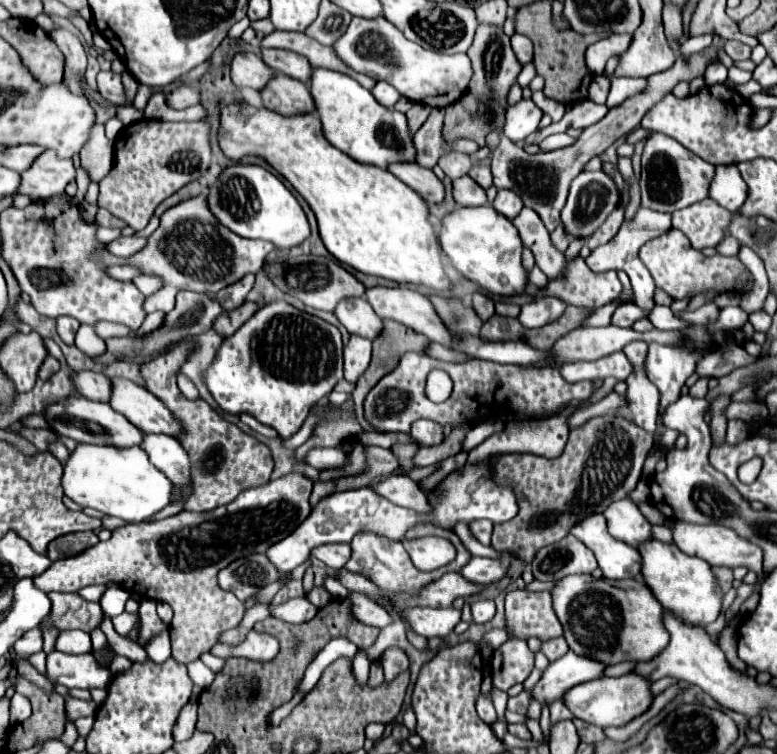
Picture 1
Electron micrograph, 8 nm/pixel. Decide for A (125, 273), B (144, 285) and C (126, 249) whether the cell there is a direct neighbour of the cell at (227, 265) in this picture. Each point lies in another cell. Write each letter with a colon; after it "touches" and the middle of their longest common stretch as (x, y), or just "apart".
A: touches (125, 265)
B: touches (152, 277)
C: touches (126, 256)

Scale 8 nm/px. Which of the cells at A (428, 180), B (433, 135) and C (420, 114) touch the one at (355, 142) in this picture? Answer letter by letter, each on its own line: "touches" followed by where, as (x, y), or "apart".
A: touches (400, 161)
B: touches (415, 149)
C: touches (407, 126)

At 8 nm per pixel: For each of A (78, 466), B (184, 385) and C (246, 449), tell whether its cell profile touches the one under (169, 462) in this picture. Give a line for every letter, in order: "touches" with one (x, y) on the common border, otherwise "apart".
A: touches (155, 465)
B: apart
C: touches (187, 456)

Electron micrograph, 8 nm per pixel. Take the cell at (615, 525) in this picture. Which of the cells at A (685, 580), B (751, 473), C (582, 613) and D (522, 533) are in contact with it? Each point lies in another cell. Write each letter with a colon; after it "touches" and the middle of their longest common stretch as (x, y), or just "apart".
A: touches (644, 543)
B: apart
C: apart
D: touches (612, 502)

